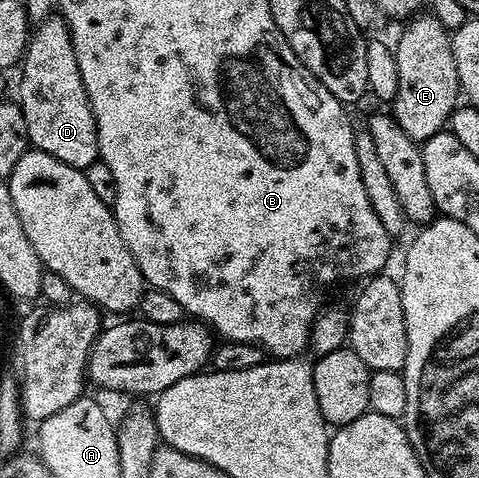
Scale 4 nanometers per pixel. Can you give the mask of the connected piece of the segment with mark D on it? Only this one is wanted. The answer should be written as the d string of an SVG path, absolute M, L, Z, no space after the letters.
M62 16L46 17L30 30L27 50L21 60L22 67L23 78L19 81L17 101L25 115L28 142L43 153L53 155L53 159L61 159L61 163L69 163L69 167L74 169L87 169L93 162L100 160L95 116L87 98L85 83L81 83L81 67L77 67L77 55L73 51L71 32Z

